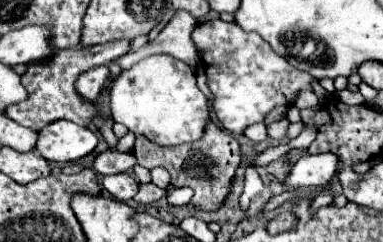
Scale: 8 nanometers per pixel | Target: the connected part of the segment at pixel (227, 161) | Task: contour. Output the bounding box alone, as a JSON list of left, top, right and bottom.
[133,123,243,213]

